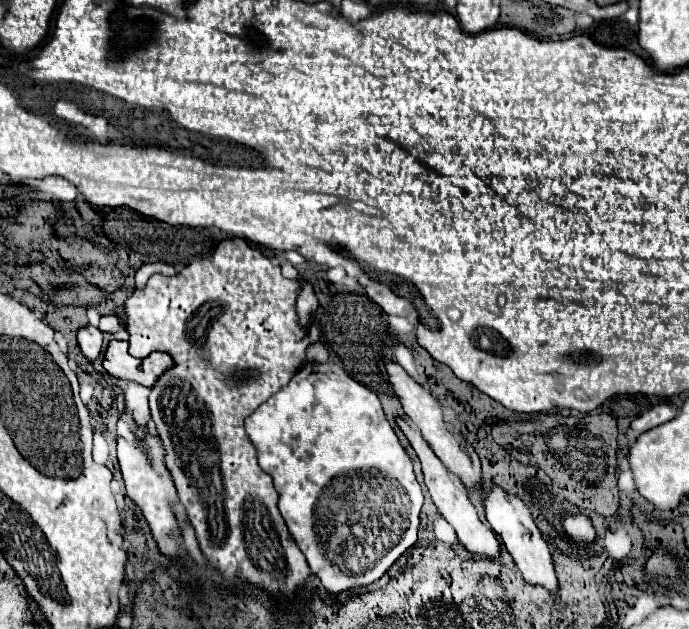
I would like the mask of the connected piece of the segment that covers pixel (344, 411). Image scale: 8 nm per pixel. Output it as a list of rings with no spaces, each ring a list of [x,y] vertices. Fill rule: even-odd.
[[[305,364],[295,376],[293,380],[281,388],[275,396],[271,396],[267,402],[263,402],[247,420],[245,420],[245,430],[249,440],[253,442],[255,450],[257,450],[257,462],[263,468],[263,472],[271,474],[275,490],[279,492],[279,510],[281,516],[285,518],[285,524],[291,532],[291,536],[295,538],[297,546],[301,548],[301,552],[305,554],[311,572],[315,576],[319,576],[323,588],[327,590],[329,596],[337,596],[341,592],[347,592],[351,588],[357,586],[369,586],[373,582],[377,582],[391,566],[393,562],[405,554],[405,550],[409,550],[415,542],[417,542],[417,530],[419,530],[419,512],[421,512],[421,504],[423,504],[423,494],[421,494],[421,486],[415,480],[413,474],[413,464],[411,458],[407,456],[407,452],[403,450],[403,446],[399,444],[399,438],[395,436],[391,424],[385,418],[385,412],[381,408],[381,402],[377,398],[377,394],[373,394],[371,390],[367,390],[365,386],[361,386],[357,380],[353,380],[341,366],[337,364]]]

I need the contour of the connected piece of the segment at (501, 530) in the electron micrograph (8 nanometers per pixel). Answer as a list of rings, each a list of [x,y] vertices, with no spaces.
[[[495,486],[489,492],[485,492],[485,514],[487,514],[487,522],[499,534],[505,548],[513,556],[513,560],[515,560],[521,576],[525,578],[525,582],[531,586],[543,586],[543,588],[547,588],[547,592],[557,596],[559,580],[557,580],[555,564],[551,558],[551,550],[549,550],[549,544],[545,542],[545,538],[541,536],[539,528],[535,526],[527,506],[517,496],[511,496],[503,488]]]

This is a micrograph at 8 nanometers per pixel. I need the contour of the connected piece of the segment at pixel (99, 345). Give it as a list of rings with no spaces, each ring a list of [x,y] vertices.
[[[85,326],[77,334],[77,342],[81,346],[81,352],[89,362],[97,360],[101,350],[103,350],[103,332],[95,326]]]

